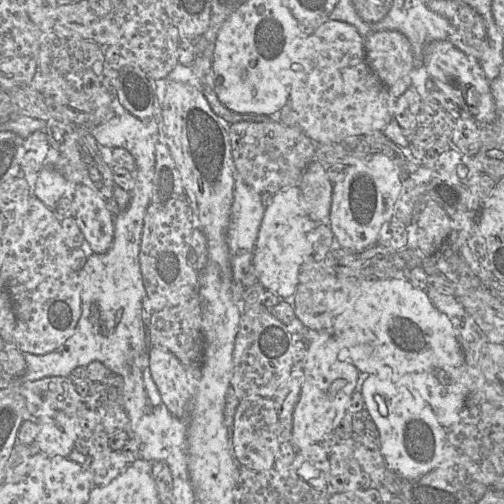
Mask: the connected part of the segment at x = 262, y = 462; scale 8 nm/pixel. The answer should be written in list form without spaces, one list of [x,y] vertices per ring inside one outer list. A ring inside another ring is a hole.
[[[246,397],[240,400],[234,417],[231,447],[240,467],[257,472],[274,468],[281,443],[279,441],[279,414],[273,398]]]

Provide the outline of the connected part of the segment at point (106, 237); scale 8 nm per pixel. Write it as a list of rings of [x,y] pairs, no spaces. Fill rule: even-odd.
[[[75,185],[72,198],[75,220],[90,253],[107,252],[114,241],[114,216],[107,208],[106,200],[92,187]]]

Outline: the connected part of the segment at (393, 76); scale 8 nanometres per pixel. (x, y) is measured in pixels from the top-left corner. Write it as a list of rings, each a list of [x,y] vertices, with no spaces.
[[[380,30],[364,37],[365,57],[371,71],[394,98],[412,85],[414,58],[408,38],[396,30]]]

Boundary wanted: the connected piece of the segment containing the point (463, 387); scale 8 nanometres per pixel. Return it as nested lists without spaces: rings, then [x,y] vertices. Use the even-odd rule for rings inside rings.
[[[364,279],[346,303],[345,310],[335,318],[331,332],[338,344],[346,346],[339,351],[338,359],[351,360],[359,371],[355,390],[361,393],[362,385],[369,375],[410,385],[416,392],[423,394],[423,399],[427,400],[439,419],[457,417],[458,422],[467,396],[481,382],[486,382],[483,375],[478,373],[479,366],[466,363],[451,321],[438,311],[426,290],[414,287],[407,279]]]

